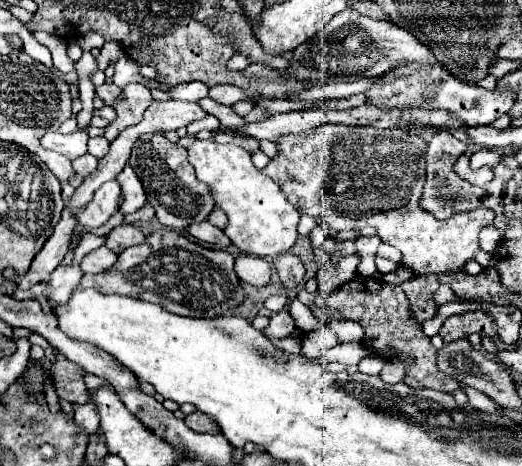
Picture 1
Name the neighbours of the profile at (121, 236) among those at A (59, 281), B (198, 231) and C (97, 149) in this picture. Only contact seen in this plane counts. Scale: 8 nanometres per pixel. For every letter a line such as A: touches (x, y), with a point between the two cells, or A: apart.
A: apart
B: apart
C: apart

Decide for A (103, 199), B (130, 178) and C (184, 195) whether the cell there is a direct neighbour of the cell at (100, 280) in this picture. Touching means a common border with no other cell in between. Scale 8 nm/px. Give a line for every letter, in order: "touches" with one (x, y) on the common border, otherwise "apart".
A: apart
B: apart
C: touches (170, 228)

